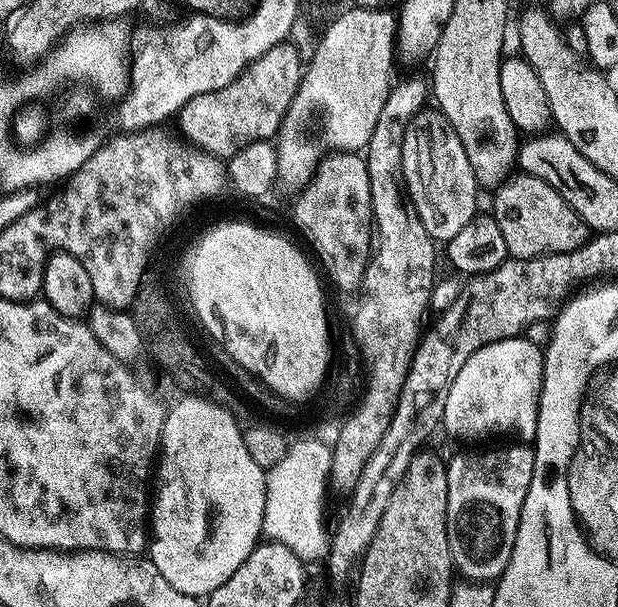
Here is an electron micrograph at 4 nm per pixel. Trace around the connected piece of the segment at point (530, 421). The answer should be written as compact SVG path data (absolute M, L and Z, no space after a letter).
M523 335L506 338L502 342L490 342L490 346L482 346L482 350L466 358L466 366L458 370L458 378L454 378L446 394L442 428L460 440L484 440L487 436L512 436L508 438L515 438L520 442L535 441L543 377L542 348L526 340Z

